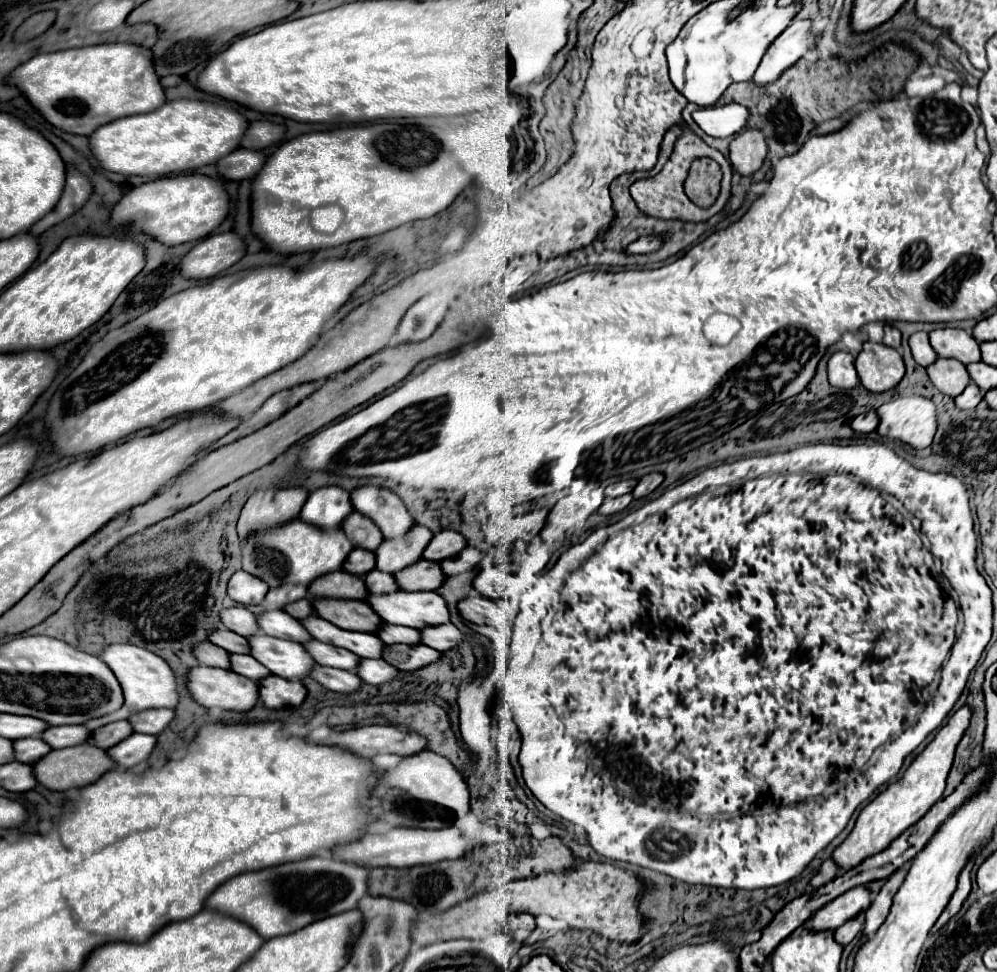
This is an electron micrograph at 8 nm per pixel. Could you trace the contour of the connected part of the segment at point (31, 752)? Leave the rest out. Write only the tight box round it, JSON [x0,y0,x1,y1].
[15,737,53,765]

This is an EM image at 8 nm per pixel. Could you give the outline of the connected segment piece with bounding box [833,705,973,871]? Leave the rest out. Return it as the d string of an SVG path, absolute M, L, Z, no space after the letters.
M963 705L959 711L955 711L947 725L933 737L933 741L913 759L913 763L907 767L903 777L895 783L889 783L887 789L883 789L869 805L863 807L855 821L855 829L849 833L849 837L833 851L833 859L841 867L841 871L851 869L859 865L863 859L877 855L883 851L893 839L897 839L907 827L915 825L943 795L945 781L949 775L949 769L953 765L955 749L959 741L963 739L965 731L971 723L971 707Z

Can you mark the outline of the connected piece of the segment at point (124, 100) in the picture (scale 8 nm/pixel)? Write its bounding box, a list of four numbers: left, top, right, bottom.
[7,43,165,135]

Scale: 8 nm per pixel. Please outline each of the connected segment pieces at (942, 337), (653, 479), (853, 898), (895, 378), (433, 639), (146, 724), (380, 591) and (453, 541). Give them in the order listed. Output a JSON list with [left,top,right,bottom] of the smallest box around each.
[[929,327,981,365],[633,473,665,499],[811,885,873,931],[855,341,905,393],[421,623,463,653],[129,709,175,735],[365,569,399,595],[423,531,467,561]]

